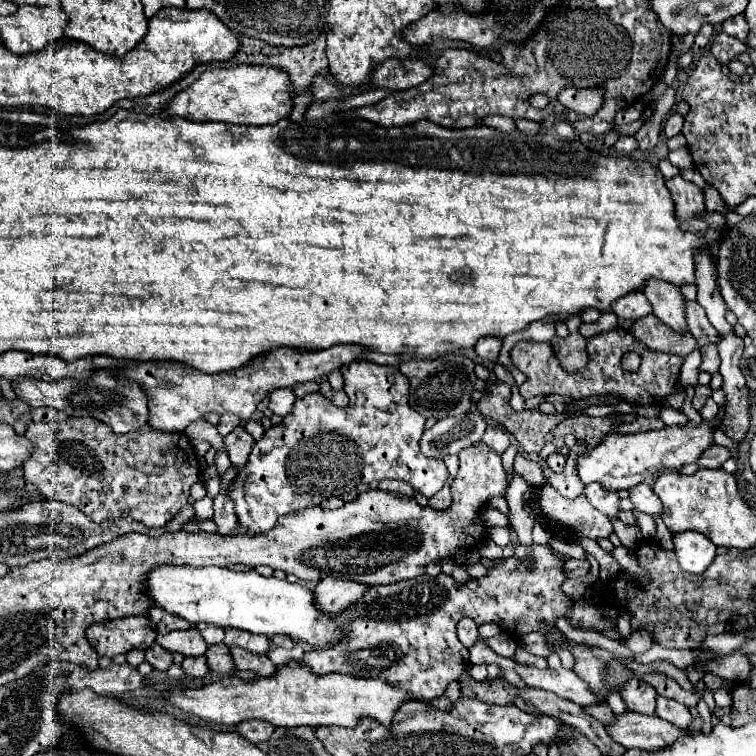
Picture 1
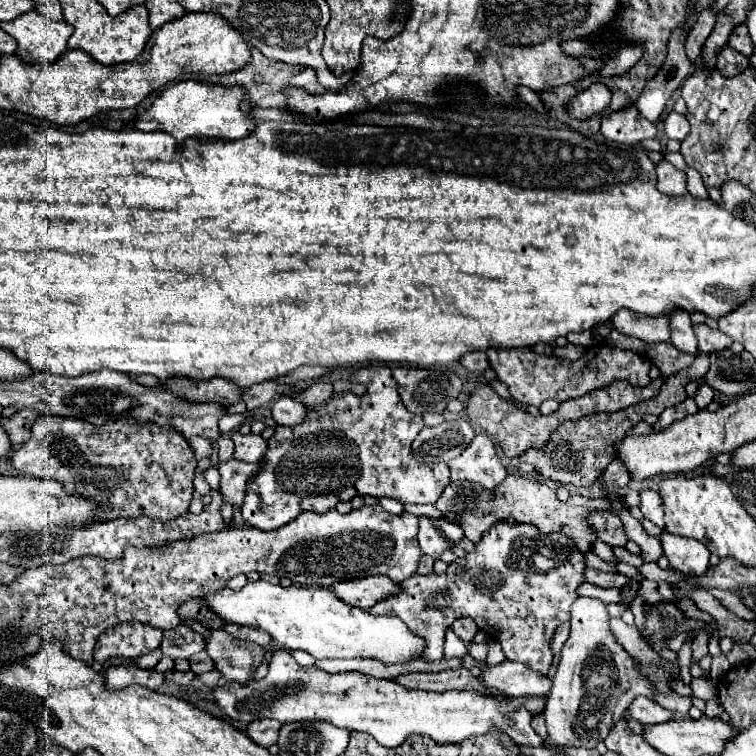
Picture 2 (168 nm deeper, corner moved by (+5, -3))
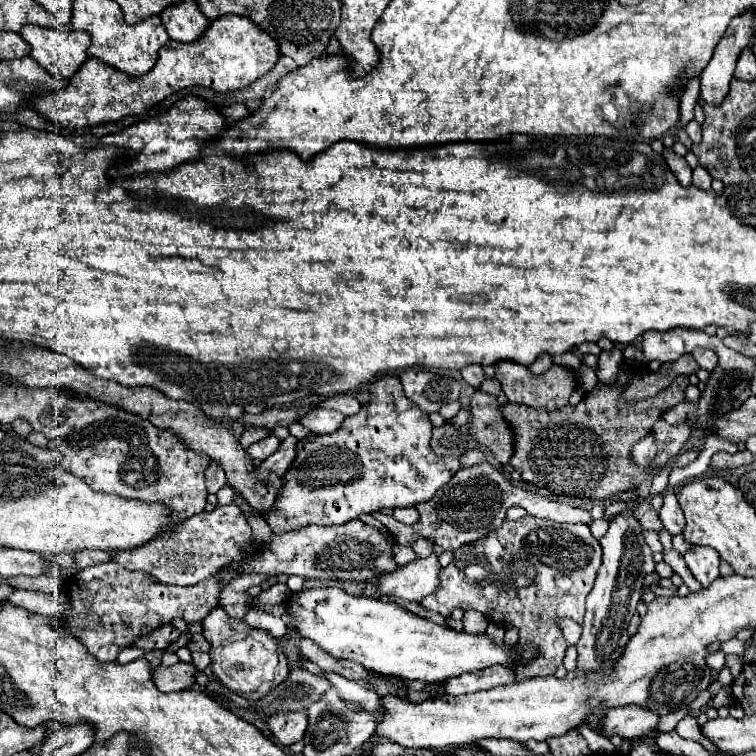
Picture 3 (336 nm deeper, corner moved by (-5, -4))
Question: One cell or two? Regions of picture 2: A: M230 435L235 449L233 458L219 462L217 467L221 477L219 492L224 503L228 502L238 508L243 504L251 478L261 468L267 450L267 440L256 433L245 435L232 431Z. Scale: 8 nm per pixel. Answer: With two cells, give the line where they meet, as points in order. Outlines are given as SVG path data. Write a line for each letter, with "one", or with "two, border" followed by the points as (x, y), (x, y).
A: two, border (233, 457), (246, 462), (258, 460), (261, 462)

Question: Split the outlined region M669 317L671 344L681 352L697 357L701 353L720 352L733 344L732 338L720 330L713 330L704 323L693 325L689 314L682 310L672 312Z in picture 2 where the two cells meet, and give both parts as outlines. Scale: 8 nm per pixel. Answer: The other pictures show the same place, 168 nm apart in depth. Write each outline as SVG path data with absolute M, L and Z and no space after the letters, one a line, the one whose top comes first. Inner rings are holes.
M682 310L674 311L669 314L671 328L671 344L675 348L694 357L699 355L698 337L693 331L693 323L689 314Z
M706 324L693 325L693 331L698 337L699 353L711 354L728 349L733 344L730 336L723 334L720 330L709 328Z

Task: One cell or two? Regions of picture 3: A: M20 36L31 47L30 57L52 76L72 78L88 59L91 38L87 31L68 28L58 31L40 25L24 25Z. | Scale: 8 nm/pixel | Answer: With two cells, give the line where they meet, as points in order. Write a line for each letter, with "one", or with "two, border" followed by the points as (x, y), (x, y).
A: one

